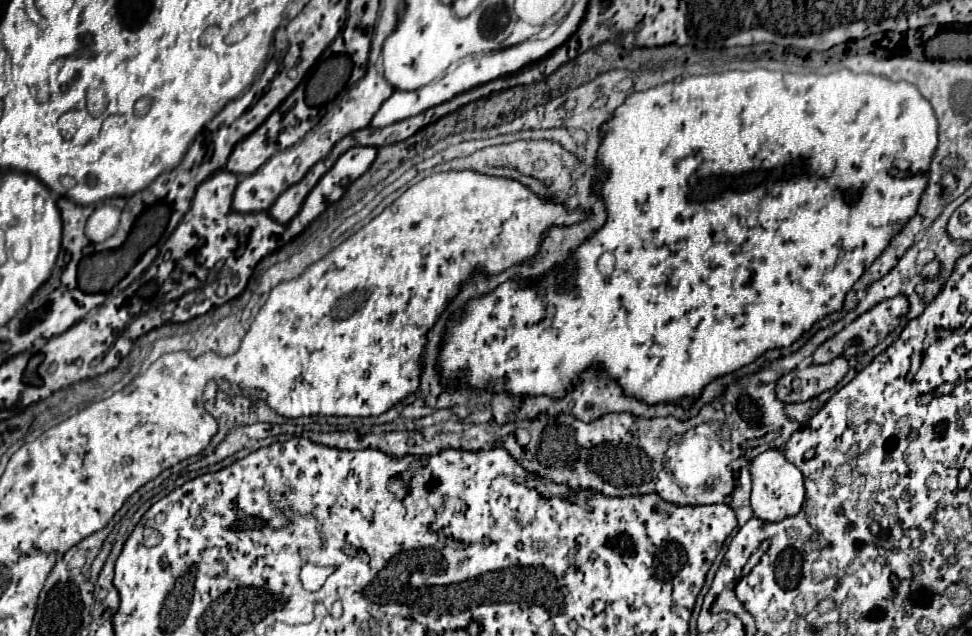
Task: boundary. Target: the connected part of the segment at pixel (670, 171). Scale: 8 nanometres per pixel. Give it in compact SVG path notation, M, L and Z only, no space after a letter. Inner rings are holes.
M756 68L756 70L750 70L750 72L742 72L742 70L732 70L732 72L724 72L724 74L708 74L708 76L690 76L690 78L684 78L680 82L666 82L666 84L660 84L656 88L650 88L646 92L636 92L632 94L630 98L626 98L626 102L614 112L612 120L608 120L604 126L604 140L600 144L600 150L598 150L598 158L604 166L604 170L608 172L608 178L600 184L600 196L606 204L606 210L608 210L608 220L604 224L602 230L598 230L588 242L584 242L576 252L574 252L574 260L572 260L572 266L568 268L568 272L564 274L556 274L556 276L548 276L544 278L542 282L536 282L536 284L526 284L526 282L506 282L502 286L498 286L494 292L478 298L478 300L472 300L468 302L464 314L458 318L458 320L452 320L450 326L448 326L448 332L446 332L446 338L444 338L444 344L442 344L442 352L438 356L438 364L440 364L440 372L442 372L442 382L446 380L454 380L454 378L460 378L462 376L462 370L466 368L468 370L468 376L466 376L466 384L472 386L472 388L488 388L492 392L500 392L500 390L508 390L516 396L526 396L526 394L548 394L548 396L564 396L576 382L578 382L578 374L582 370L586 370L590 364L598 362L606 368L608 376L618 380L618 384L624 388L624 392L628 396L636 396L648 404L656 404L656 402L680 402L682 406L690 406L692 400L696 396L700 396L702 388L718 378L718 376L724 376L728 372L734 372L736 368L742 368L746 364L750 364L752 360L756 360L760 354L764 354L766 350L770 348L782 348L782 346L790 346L794 340L800 338L802 332L810 330L810 326L816 322L816 320L822 320L826 314L832 314L836 310L840 310L842 302L844 302L844 296L846 292L854 286L854 282L862 276L864 268L868 268L882 252L884 248L888 246L890 238L916 214L916 208L918 208L918 200L928 184L928 170L930 170L930 160L932 160L932 154L934 154L934 148L938 144L938 122L936 122L936 116L934 116L934 110L930 106L928 100L922 98L922 94L918 92L918 88L914 84L908 84L908 82L890 82L888 78L884 76L874 76L874 74L854 74L850 70L838 70L834 74L828 74L828 76L822 76L822 74L790 74L790 72L774 72L774 70L766 70L766 68ZM604 252L612 252L614 258L616 258L616 264L614 264L614 272L610 276L604 276L600 270L598 270L598 258L604 254ZM568 276L574 276L574 290L572 292L558 292L558 286L568 278Z

